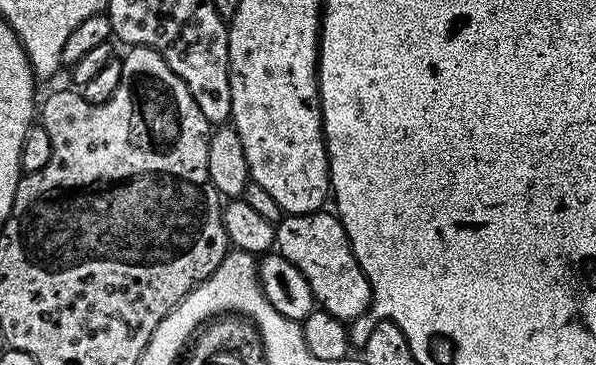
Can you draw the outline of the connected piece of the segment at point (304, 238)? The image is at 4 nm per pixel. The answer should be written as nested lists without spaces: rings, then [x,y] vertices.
[[[322,209],[314,214],[284,216],[275,227],[274,249],[285,256],[285,260],[305,276],[305,280],[309,280],[316,303],[344,324],[352,323],[357,316],[371,309],[371,285],[365,272],[361,272],[349,236],[334,213]]]

